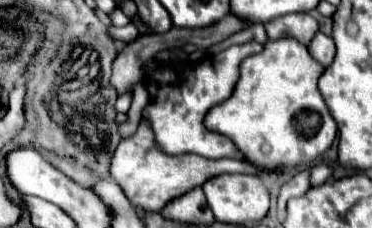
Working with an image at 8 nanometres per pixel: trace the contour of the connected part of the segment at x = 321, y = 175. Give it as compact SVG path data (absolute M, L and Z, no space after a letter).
M319 165L319 167L311 169L311 187L325 183L329 177L331 177L331 169L327 165Z

